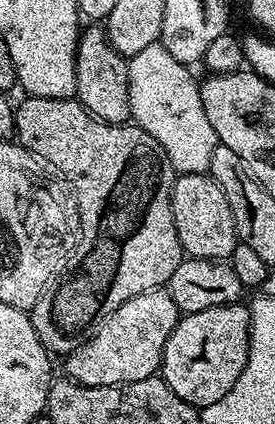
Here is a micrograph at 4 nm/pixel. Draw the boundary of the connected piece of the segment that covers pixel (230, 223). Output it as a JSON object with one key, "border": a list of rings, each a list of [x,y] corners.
{"border":[[[211,173],[207,174],[181,174],[172,183],[172,215],[174,228],[178,232],[180,246],[189,258],[202,260],[228,260],[231,259],[238,241],[234,212],[230,212],[230,200],[226,200],[226,192],[218,188],[212,179]]]}

